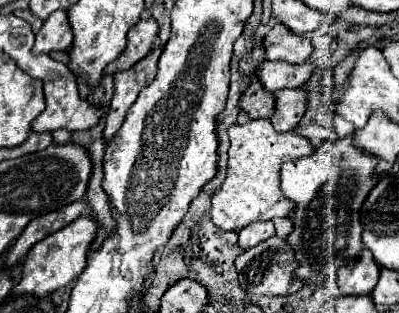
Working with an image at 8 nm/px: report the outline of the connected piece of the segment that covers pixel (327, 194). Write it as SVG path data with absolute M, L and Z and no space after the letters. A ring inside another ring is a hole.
M350 137L338 139L336 143L322 143L312 155L282 165L282 191L296 203L292 217L294 231L286 241L292 245L296 261L300 261L296 275L302 281L324 283L328 275L336 275L346 259L360 253L360 207L370 189L378 183L374 167L376 159L360 153Z

